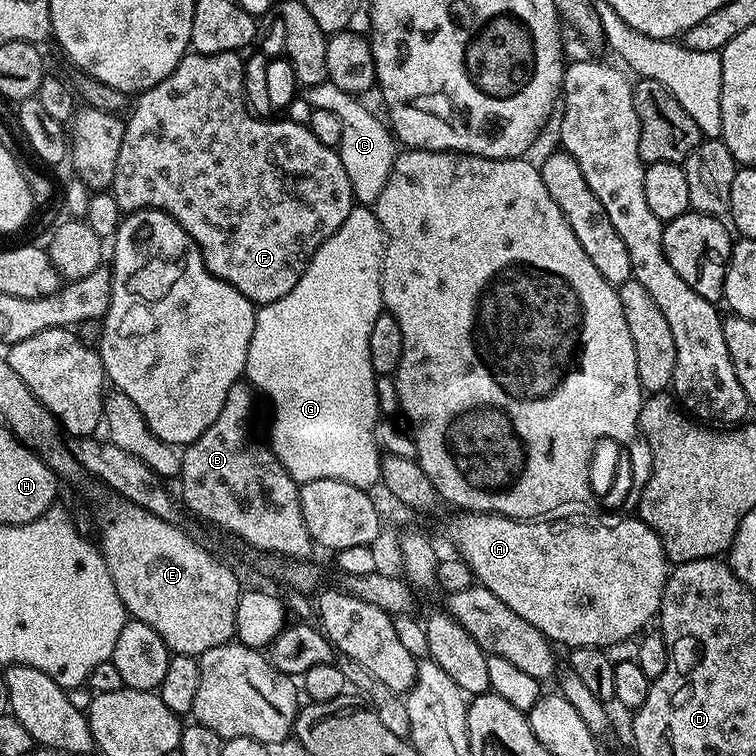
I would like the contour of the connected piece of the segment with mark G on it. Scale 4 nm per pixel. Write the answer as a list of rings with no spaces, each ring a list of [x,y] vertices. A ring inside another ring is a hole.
[[[354,206],[350,214],[346,214],[346,222],[318,250],[308,259],[306,270],[302,278],[298,278],[298,286],[290,290],[290,294],[282,294],[269,304],[261,304],[256,309],[256,325],[254,334],[250,338],[250,350],[246,354],[246,366],[244,376],[247,383],[257,393],[265,392],[272,403],[272,441],[270,447],[274,455],[280,460],[280,464],[289,474],[295,478],[299,485],[306,482],[314,482],[318,478],[334,478],[342,482],[350,482],[350,486],[358,486],[365,490],[371,490],[380,483],[381,451],[376,443],[376,425],[381,423],[382,413],[378,406],[378,390],[376,389],[376,371],[370,362],[370,329],[374,327],[374,318],[378,318],[382,311],[384,299],[380,289],[380,271],[384,265],[384,231],[378,222],[375,211],[368,206]]]

